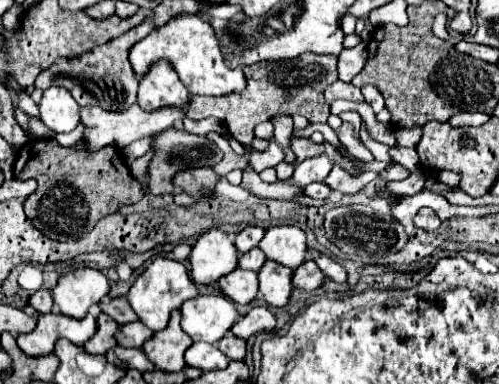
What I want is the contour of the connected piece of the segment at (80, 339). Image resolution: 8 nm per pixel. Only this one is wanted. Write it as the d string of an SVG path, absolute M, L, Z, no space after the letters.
M42 315L38 319L38 325L34 331L30 333L24 333L24 335L18 335L18 347L30 355L30 357L42 357L42 355L50 355L54 353L54 345L60 337L66 337L70 339L72 343L76 345L84 345L92 335L96 333L96 319L92 315L86 315L84 319L74 319L74 317L66 317L66 315Z

